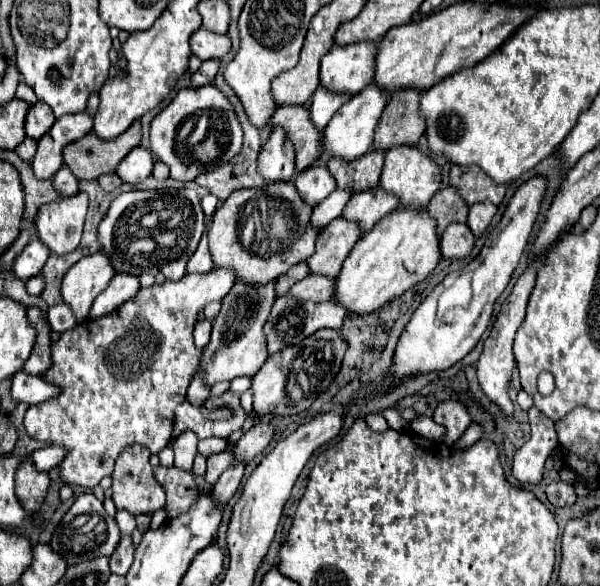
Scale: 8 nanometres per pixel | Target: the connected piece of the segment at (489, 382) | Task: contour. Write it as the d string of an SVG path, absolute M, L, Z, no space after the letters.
M538 259L538 261L532 261L526 271L522 273L522 277L516 281L514 289L510 291L510 295L506 297L506 301L502 303L502 309L500 313L496 315L496 321L492 325L492 331L484 343L484 351L476 363L476 375L478 375L478 383L482 387L482 391L486 393L486 397L496 403L502 413L506 417L512 417L514 413L514 405L510 401L510 395L508 395L508 385L510 385L510 379L512 379L512 371L516 367L516 361L514 361L514 353L512 353L512 345L514 345L514 335L518 331L518 327L522 325L524 321L524 315L526 315L526 307L528 307L528 297L530 297L530 291L534 287L534 281L536 281L536 273L538 269L542 267L544 259Z

